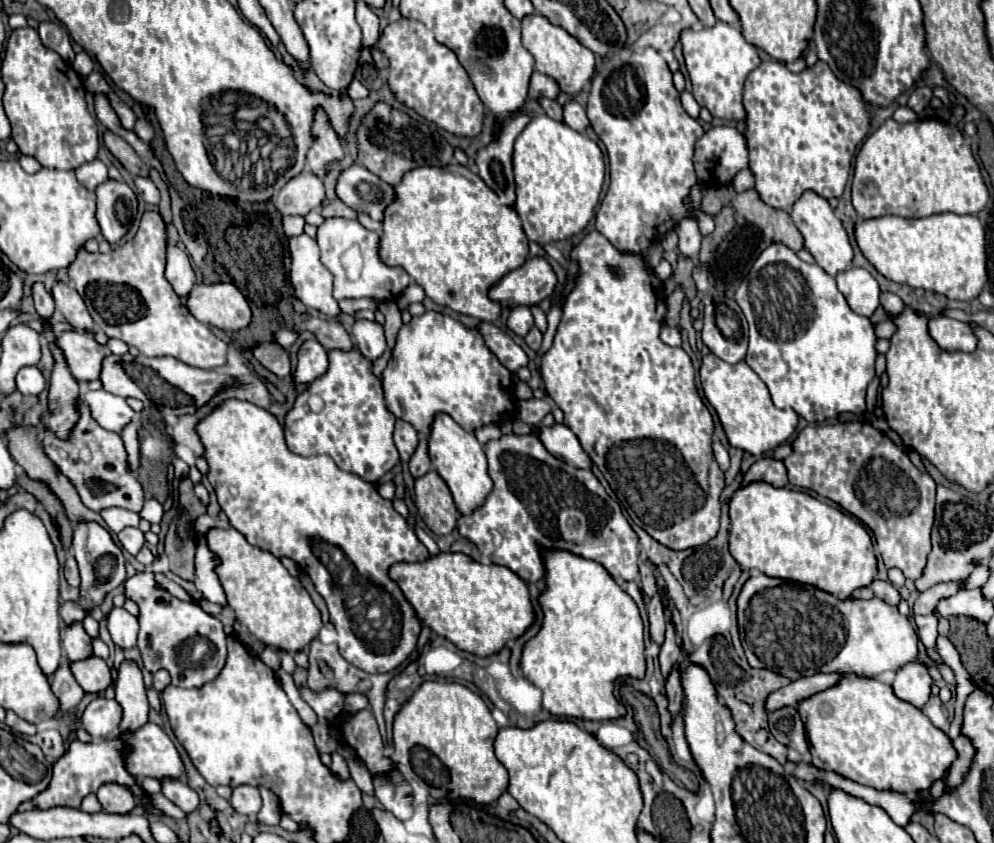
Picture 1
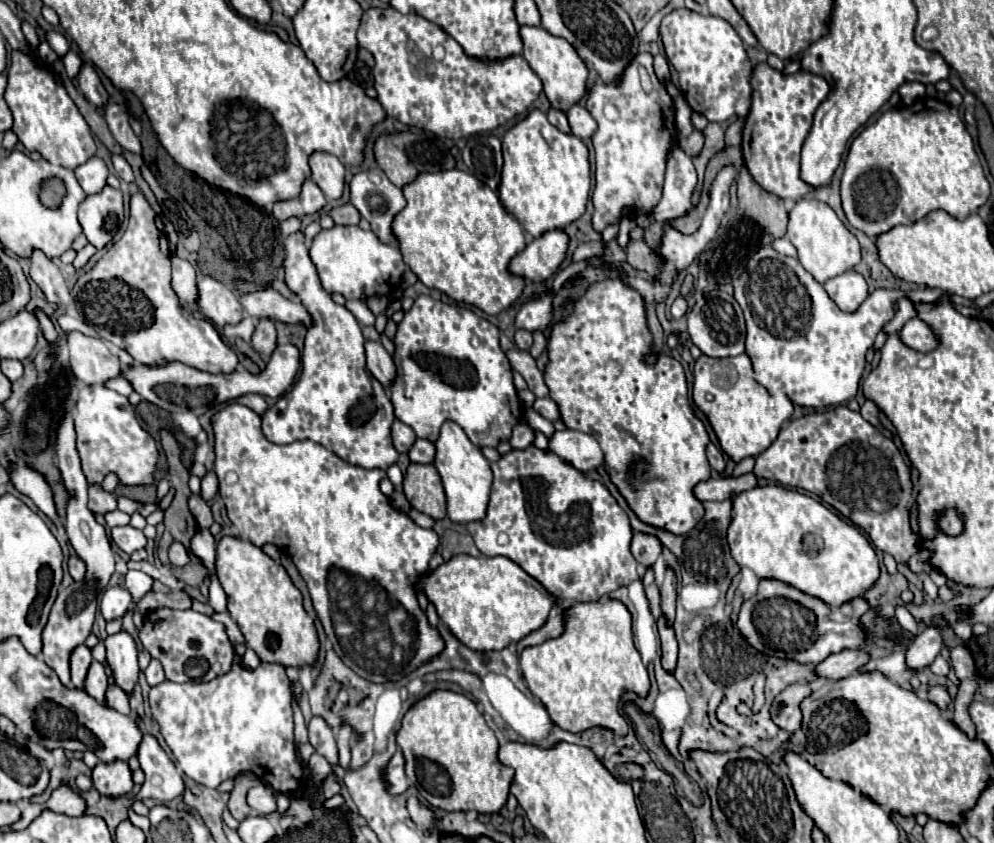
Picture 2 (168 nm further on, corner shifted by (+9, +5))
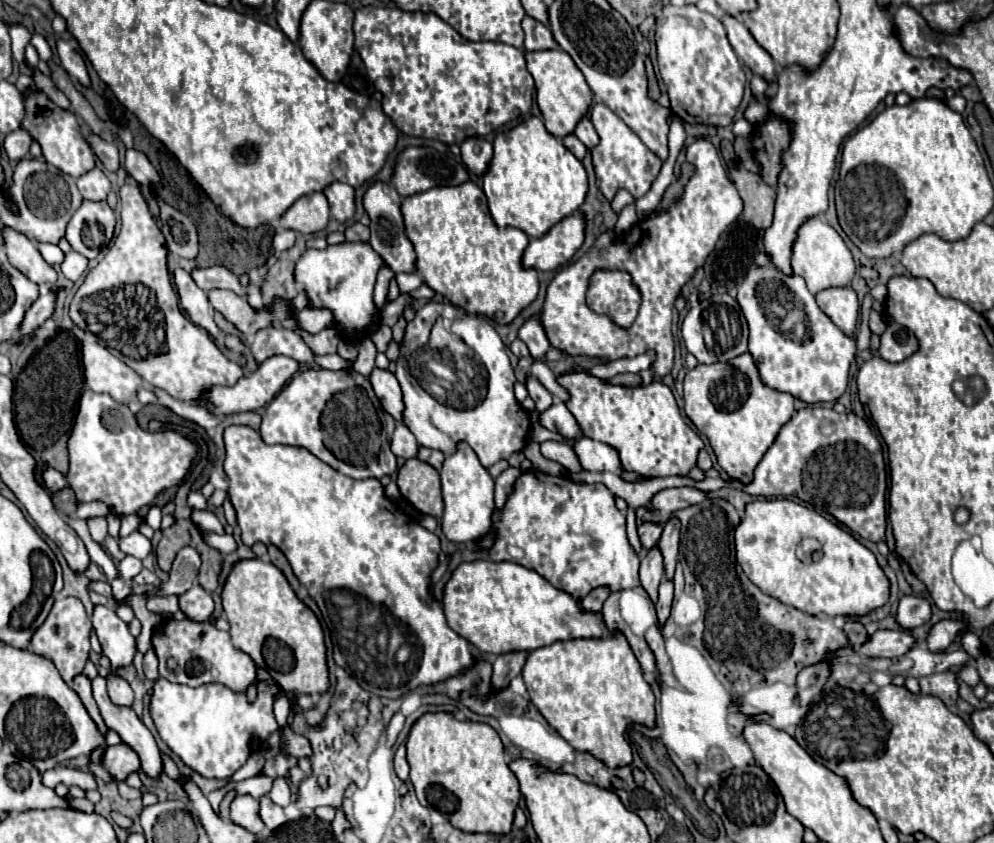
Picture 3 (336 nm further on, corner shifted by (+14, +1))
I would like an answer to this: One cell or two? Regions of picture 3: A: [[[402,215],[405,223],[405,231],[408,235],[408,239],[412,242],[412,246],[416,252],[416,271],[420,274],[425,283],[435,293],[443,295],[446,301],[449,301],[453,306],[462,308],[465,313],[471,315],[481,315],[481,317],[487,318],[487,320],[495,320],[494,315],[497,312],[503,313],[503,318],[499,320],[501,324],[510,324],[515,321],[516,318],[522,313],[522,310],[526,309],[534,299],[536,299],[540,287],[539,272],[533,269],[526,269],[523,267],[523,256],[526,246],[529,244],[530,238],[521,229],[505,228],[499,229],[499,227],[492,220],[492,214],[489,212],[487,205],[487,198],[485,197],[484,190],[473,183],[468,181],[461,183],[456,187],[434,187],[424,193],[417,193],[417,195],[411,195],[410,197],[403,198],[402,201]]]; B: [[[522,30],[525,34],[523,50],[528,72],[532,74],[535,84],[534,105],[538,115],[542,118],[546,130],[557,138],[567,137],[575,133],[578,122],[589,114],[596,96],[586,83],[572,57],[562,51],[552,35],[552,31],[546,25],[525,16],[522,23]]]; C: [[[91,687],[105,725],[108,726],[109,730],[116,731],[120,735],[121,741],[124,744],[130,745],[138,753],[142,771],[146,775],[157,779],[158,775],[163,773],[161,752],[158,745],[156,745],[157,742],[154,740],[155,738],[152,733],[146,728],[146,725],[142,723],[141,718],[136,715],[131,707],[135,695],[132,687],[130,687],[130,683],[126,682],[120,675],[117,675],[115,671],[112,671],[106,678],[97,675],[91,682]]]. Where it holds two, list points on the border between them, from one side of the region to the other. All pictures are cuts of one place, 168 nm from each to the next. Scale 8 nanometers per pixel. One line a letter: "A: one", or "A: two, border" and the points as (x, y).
A: one
B: two, border (558, 48), (541, 50), (525, 52)
C: two, border (105, 678), (106, 692), (109, 698), (115, 704), (130, 706)

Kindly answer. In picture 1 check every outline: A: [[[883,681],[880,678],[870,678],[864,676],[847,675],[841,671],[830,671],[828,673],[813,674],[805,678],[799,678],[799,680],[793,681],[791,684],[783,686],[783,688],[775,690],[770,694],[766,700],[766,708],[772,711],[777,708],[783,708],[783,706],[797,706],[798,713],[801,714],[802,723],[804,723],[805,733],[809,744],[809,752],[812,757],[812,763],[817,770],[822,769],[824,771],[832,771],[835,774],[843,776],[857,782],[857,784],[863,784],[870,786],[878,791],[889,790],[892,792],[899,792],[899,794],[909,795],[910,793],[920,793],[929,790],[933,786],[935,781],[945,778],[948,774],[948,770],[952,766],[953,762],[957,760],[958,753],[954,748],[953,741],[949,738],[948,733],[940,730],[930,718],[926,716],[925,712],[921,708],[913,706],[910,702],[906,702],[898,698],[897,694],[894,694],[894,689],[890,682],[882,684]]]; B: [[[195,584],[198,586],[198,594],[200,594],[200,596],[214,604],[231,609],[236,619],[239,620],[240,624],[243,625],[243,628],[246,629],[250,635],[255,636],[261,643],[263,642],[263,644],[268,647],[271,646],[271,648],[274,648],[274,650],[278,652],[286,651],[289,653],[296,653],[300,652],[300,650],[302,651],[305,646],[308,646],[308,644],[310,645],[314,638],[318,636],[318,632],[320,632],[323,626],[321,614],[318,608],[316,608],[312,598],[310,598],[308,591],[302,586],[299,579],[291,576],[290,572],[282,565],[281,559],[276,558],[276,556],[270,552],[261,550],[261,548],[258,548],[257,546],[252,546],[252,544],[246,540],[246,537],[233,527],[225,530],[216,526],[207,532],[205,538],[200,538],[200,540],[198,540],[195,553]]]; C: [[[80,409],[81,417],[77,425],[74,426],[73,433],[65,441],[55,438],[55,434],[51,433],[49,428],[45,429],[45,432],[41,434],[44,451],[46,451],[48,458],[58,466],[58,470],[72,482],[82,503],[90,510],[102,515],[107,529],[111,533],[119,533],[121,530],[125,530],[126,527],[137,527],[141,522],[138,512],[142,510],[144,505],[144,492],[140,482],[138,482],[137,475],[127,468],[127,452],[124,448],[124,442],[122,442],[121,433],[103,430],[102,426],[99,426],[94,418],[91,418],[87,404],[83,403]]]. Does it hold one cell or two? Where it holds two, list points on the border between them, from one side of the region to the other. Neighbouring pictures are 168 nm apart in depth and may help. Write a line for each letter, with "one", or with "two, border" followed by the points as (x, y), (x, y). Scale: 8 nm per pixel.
A: two, border (846, 674), (837, 684), (807, 697), (796, 705)
B: two, border (206, 538), (207, 545), (219, 560), (216, 573), (225, 593), (227, 607)
C: two, border (98, 512), (106, 507), (116, 506), (137, 513)

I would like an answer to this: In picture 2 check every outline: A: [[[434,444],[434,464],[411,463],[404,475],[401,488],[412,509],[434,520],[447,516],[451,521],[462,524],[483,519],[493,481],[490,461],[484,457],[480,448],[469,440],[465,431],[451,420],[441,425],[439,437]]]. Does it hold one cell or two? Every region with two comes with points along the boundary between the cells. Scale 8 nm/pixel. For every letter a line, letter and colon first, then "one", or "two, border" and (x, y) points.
A: two, border (434, 464), (443, 487), (446, 515)

